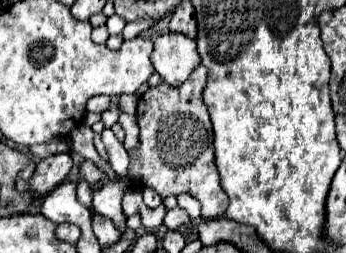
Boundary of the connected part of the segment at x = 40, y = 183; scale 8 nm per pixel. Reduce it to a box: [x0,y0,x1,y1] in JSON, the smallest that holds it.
[18,154,72,196]

